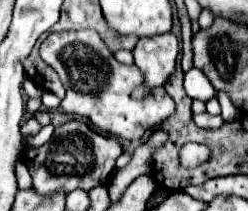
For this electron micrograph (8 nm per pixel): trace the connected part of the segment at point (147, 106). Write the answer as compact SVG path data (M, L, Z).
M65 30L49 34L43 40L39 54L43 62L59 74L61 82L67 82L67 96L61 102L61 110L65 114L87 118L103 134L123 140L139 140L147 128L161 124L175 112L175 102L171 102L165 88L153 90L151 98L145 100L131 98L133 88L143 82L139 68L117 62L95 30Z

